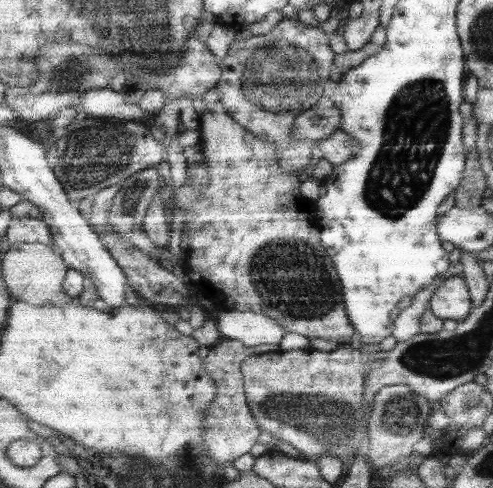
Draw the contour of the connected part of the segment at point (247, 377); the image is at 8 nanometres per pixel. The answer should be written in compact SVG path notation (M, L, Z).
M337 346L333 352L317 352L317 350L293 350L293 352L271 352L271 354L255 354L241 362L243 390L247 408L251 410L259 430L263 434L271 434L277 442L285 442L303 454L303 460L317 462L319 456L335 456L341 462L347 456L355 458L355 452L367 436L367 418L363 406L363 382L367 372L377 364L383 352L365 356L351 346Z

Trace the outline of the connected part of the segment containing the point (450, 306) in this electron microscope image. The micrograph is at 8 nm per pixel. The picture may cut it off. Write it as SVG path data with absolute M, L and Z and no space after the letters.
M461 276L447 278L431 296L429 310L435 318L461 322L471 312L471 300Z

